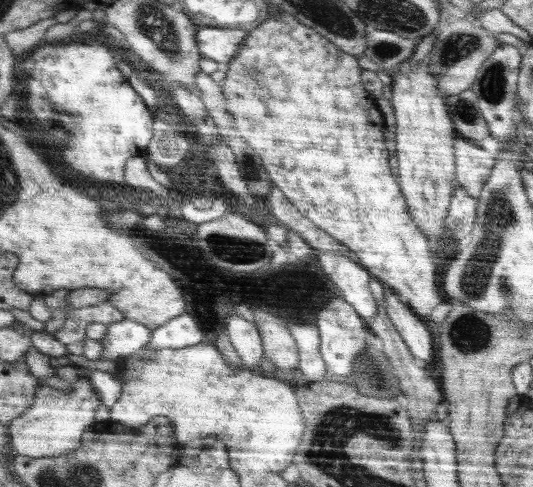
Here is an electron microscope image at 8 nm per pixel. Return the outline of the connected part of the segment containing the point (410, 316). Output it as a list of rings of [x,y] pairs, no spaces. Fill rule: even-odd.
[[[389,287],[384,291],[384,309],[394,325],[394,329],[408,346],[416,362],[430,363],[432,361],[432,337],[426,331],[426,325],[412,309]]]

